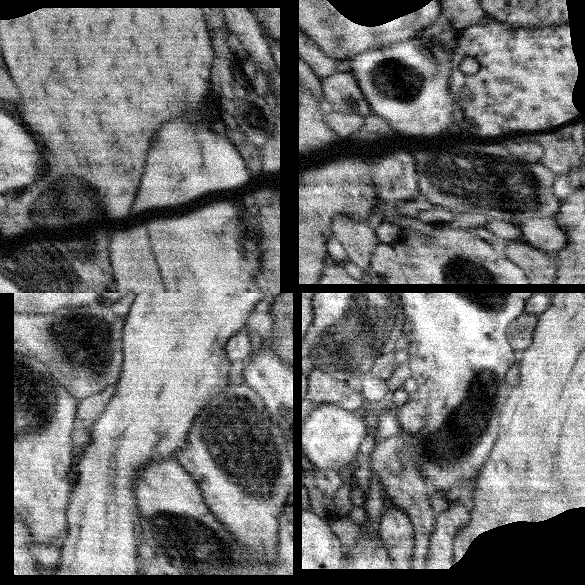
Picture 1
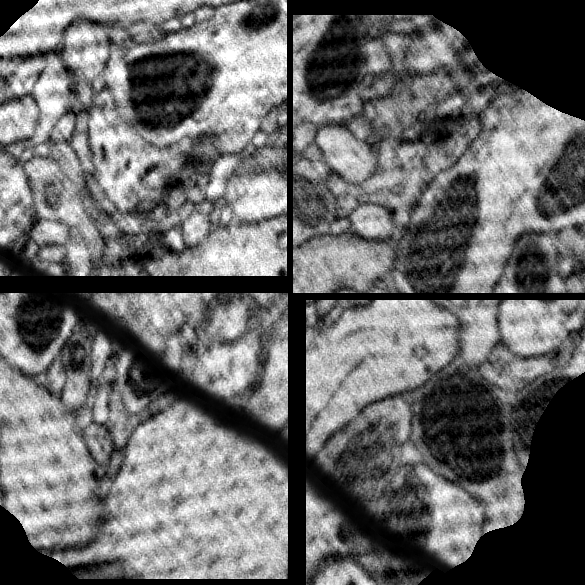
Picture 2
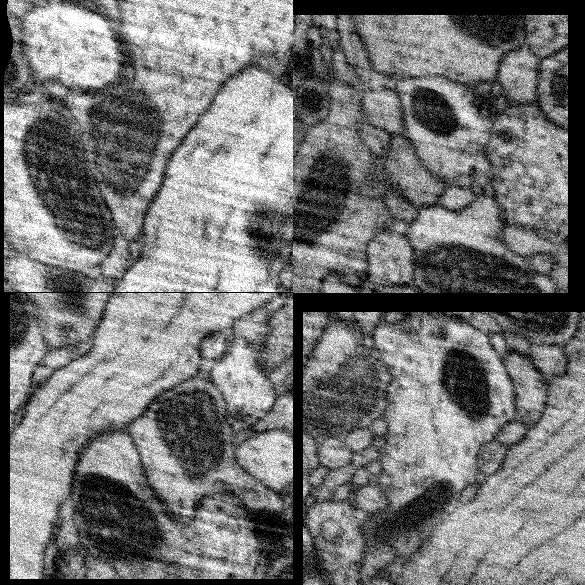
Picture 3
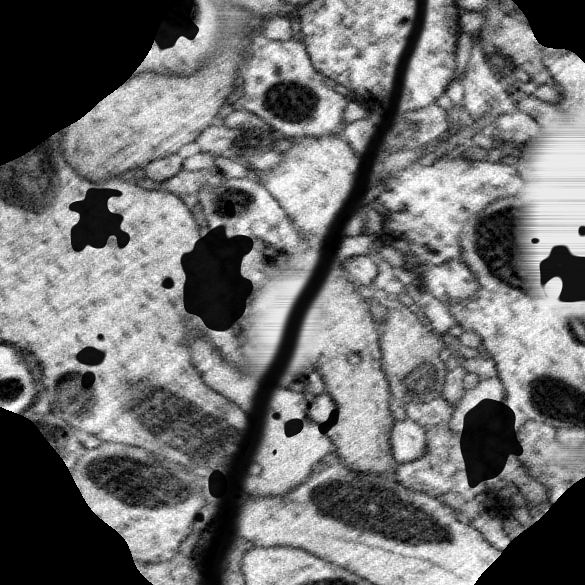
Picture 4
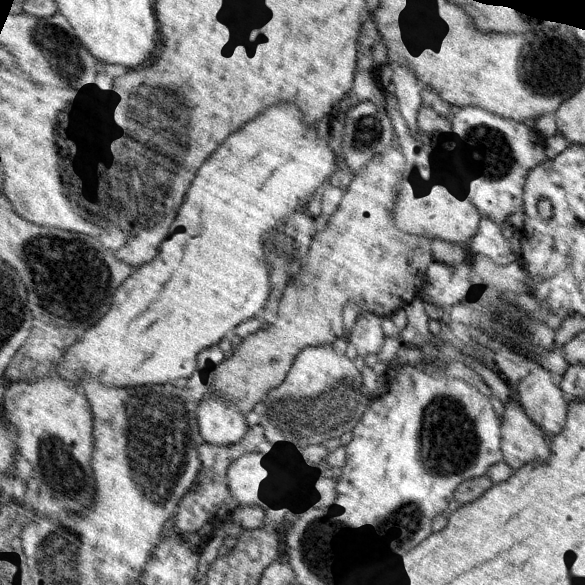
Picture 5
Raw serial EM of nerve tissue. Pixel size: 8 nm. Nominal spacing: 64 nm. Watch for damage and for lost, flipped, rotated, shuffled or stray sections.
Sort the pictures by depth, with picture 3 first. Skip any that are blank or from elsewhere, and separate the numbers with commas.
3, 1, 5, 2, 4

